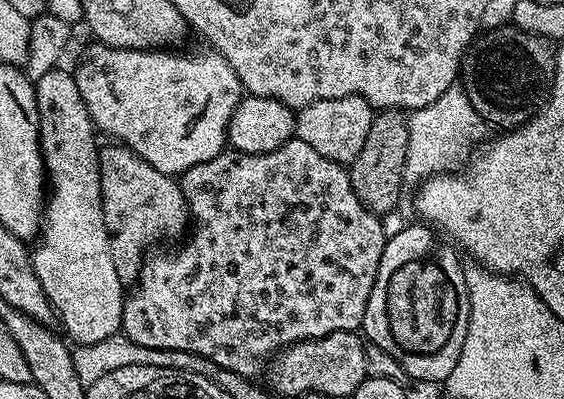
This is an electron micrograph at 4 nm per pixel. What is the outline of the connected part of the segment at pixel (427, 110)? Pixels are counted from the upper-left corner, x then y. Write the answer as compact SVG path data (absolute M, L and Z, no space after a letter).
M457 85L449 87L447 93L431 101L431 105L412 112L407 122L409 144L405 150L405 177L414 185L435 175L456 172L470 158L469 147L475 146L487 130L485 120L475 105L471 105L465 90Z

